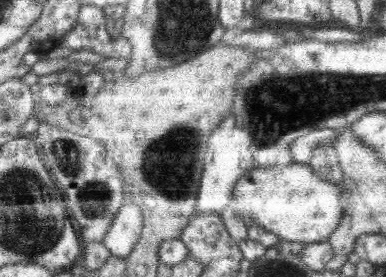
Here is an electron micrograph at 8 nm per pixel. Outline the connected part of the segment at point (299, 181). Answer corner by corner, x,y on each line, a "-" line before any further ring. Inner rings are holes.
308,164
257,168
239,180
230,207
237,216
271,231
283,240
315,244
327,241
344,217
339,184
317,175

